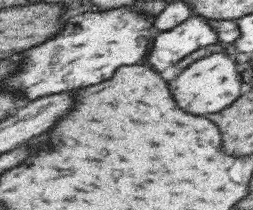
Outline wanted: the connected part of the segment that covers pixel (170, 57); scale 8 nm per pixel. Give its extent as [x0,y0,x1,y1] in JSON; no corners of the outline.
[145,16,218,72]

